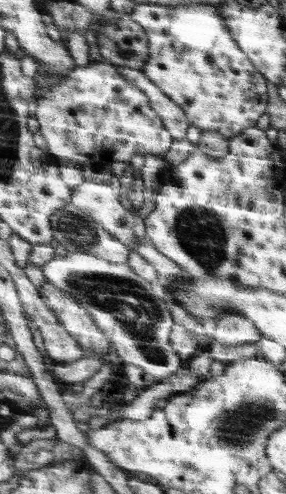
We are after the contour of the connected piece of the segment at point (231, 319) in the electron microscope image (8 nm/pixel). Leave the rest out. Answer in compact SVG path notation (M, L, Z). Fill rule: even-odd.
M232 312L220 316L211 339L222 345L244 345L251 341L259 342L261 336L252 321Z

